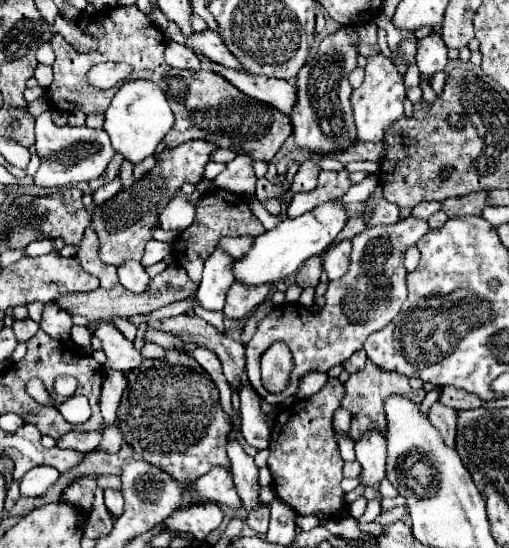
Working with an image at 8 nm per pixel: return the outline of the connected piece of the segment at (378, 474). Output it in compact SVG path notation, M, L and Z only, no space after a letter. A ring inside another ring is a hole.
M366 431L354 441L356 459L362 465L362 481L378 491L378 483L384 479L386 467L386 441L380 431Z

